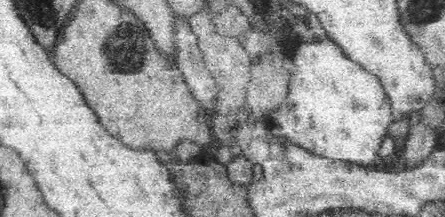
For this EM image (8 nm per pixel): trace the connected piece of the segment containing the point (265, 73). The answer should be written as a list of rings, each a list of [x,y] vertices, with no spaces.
[[[265,51],[251,61],[251,78],[246,88],[246,104],[251,113],[265,121],[266,114],[273,110],[286,96],[290,74],[285,69],[286,53],[281,51]]]

